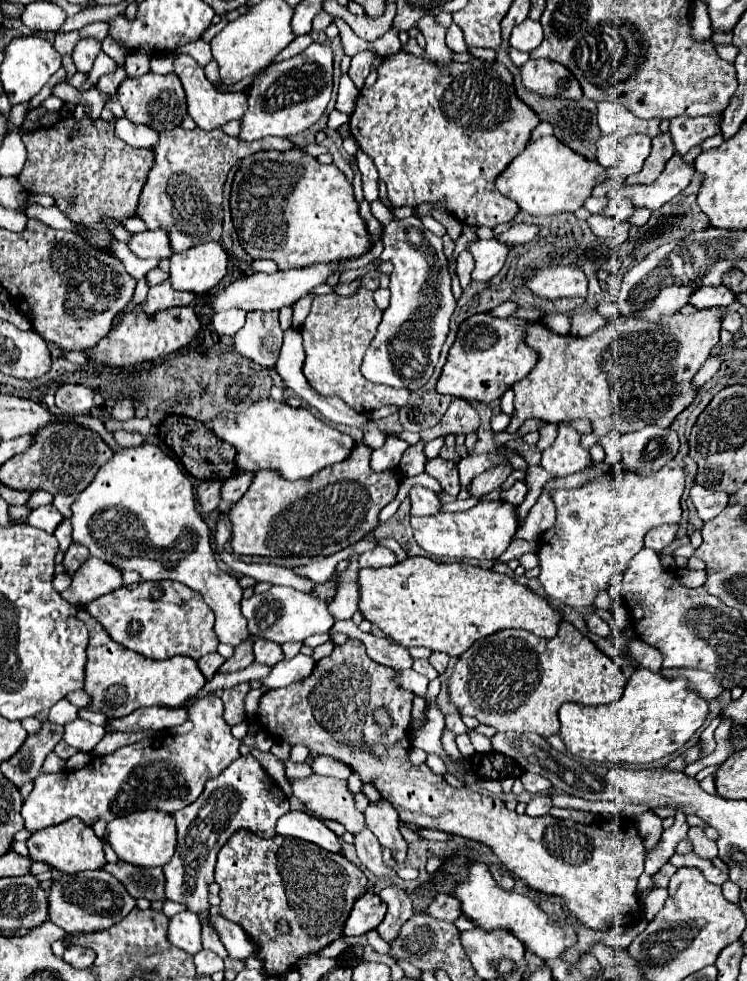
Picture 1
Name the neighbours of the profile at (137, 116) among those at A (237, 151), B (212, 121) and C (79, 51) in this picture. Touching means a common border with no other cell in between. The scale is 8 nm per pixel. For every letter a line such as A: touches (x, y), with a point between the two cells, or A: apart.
A: touches (170, 130)
B: touches (183, 90)
C: apart

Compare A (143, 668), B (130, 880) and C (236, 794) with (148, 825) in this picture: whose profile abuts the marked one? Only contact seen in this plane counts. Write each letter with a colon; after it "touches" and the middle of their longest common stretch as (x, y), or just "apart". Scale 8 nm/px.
A: apart
B: touches (139, 865)
C: touches (176, 839)

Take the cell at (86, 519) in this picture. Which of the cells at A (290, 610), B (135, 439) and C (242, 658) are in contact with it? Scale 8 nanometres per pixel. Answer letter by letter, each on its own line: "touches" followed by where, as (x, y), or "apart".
A: touches (244, 617)
B: touches (132, 446)
C: touches (241, 641)

